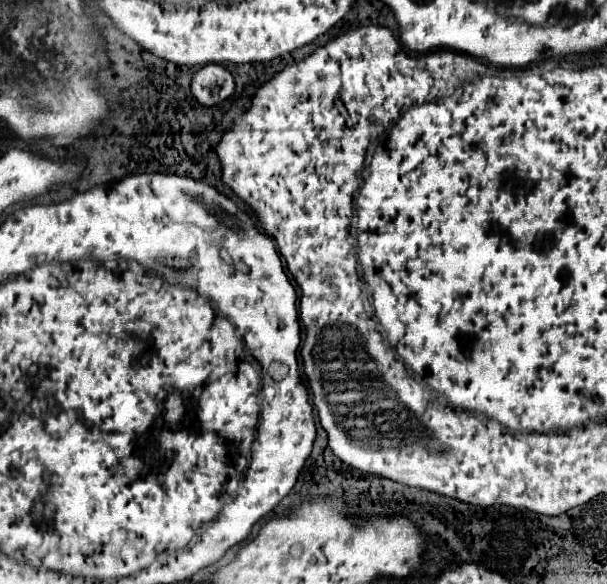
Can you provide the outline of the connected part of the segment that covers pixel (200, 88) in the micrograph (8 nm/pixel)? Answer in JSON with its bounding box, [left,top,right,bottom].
[192,65,234,105]

